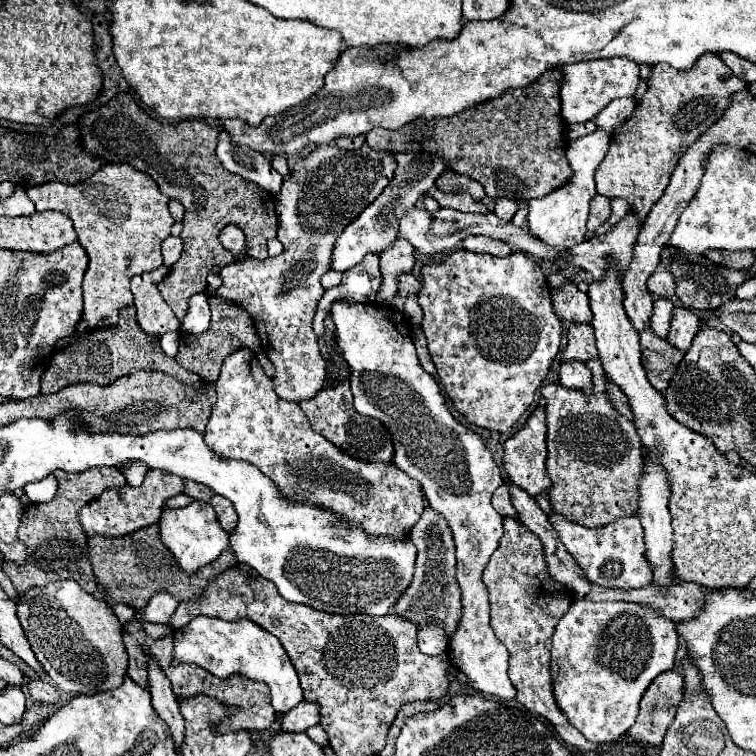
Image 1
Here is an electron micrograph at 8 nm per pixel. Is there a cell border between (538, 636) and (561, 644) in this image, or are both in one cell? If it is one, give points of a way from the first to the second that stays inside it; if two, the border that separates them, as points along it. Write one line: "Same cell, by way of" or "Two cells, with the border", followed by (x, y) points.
Two cells, with the border (575, 599), (570, 604), (568, 612), (560, 618), (552, 634), (550, 658), (553, 695), (556, 699), (556, 704), (566, 715), (570, 724)

